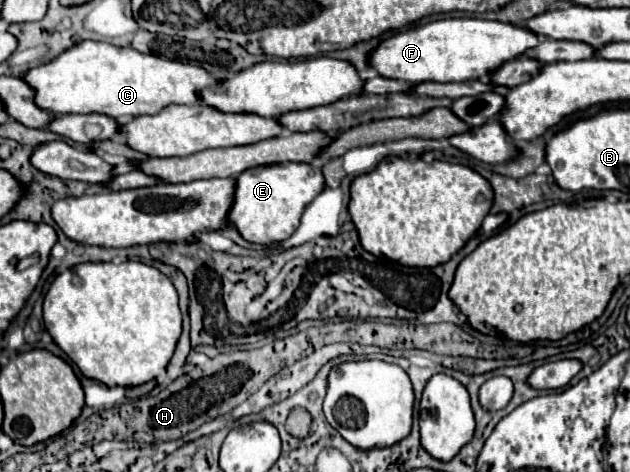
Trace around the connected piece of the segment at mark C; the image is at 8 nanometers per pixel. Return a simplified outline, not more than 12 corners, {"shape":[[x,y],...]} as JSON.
{"shape":[[85,40],[29,70],[53,114],[197,104],[201,66]]}

